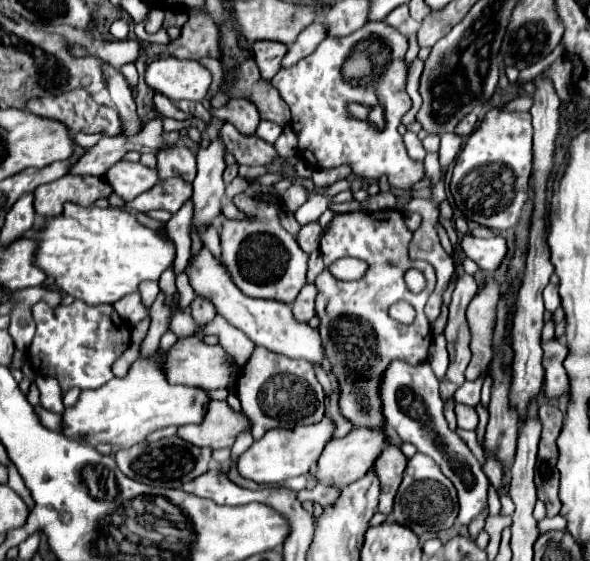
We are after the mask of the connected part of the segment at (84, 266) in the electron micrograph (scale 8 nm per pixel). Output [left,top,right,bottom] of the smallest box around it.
[34,203,174,305]

